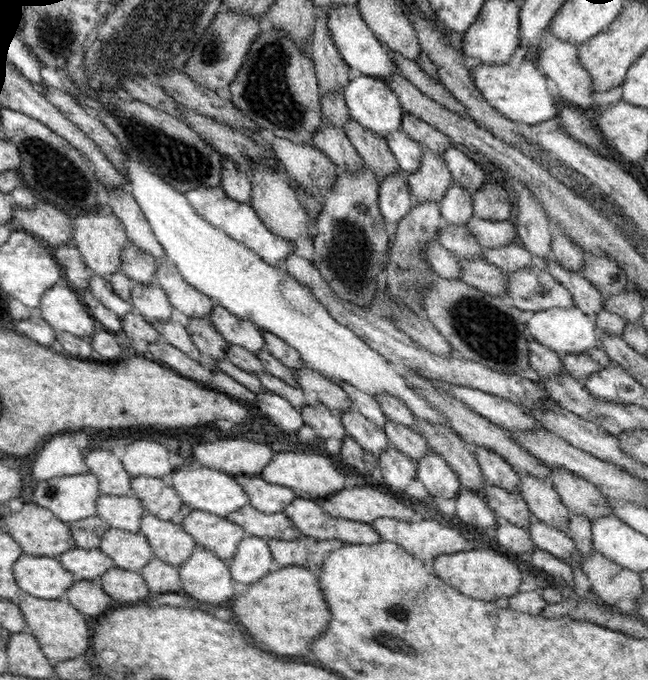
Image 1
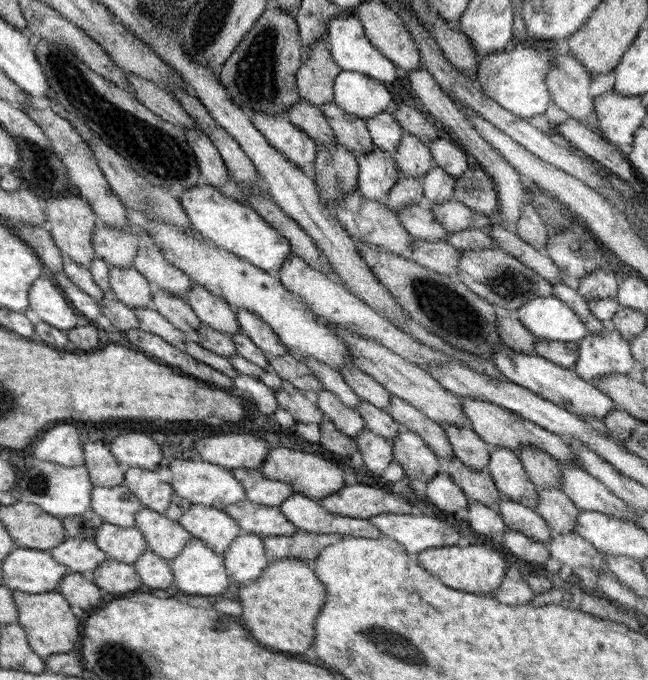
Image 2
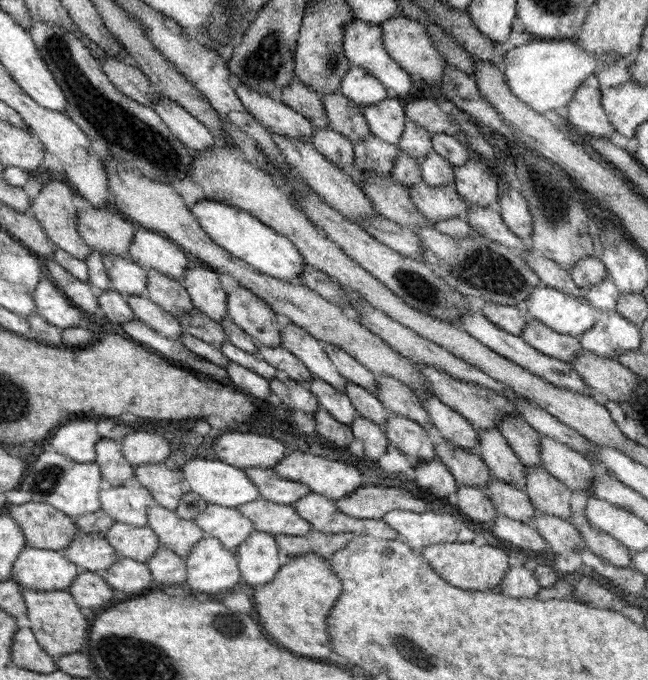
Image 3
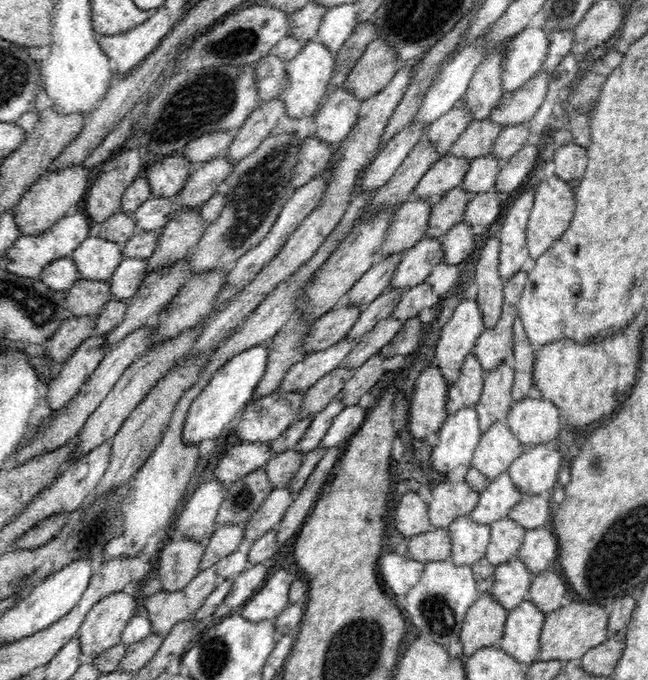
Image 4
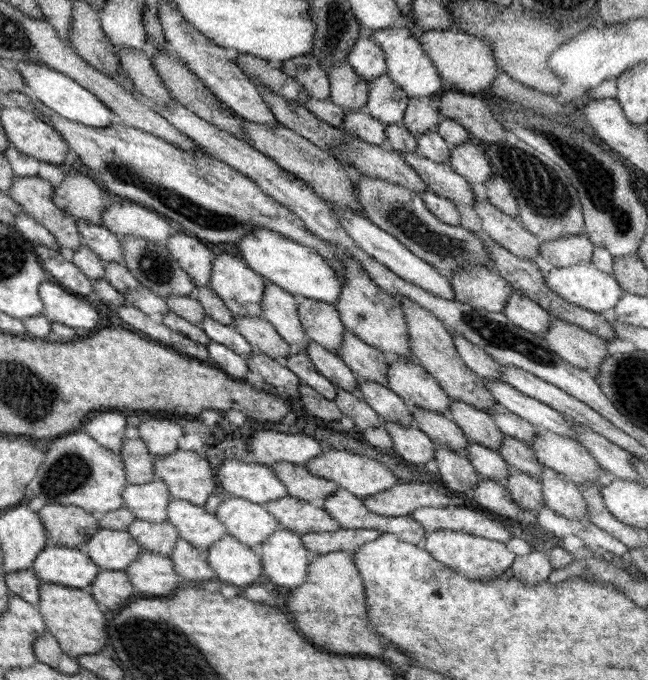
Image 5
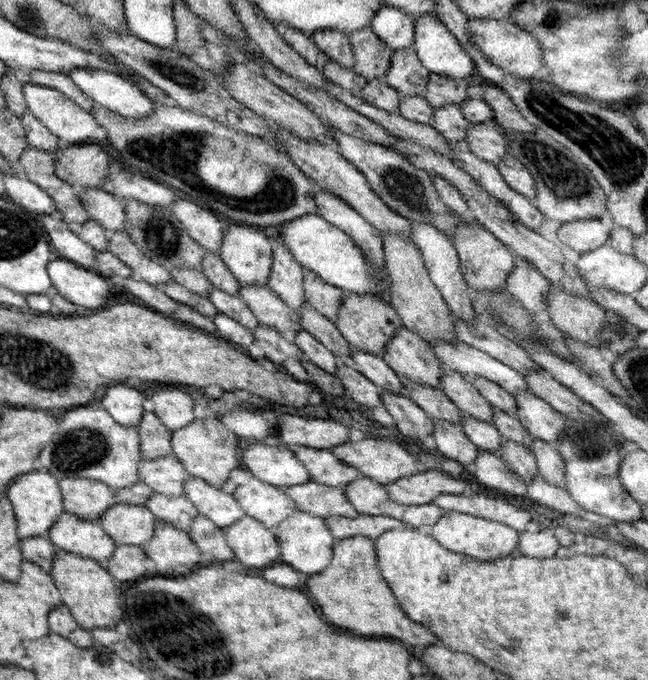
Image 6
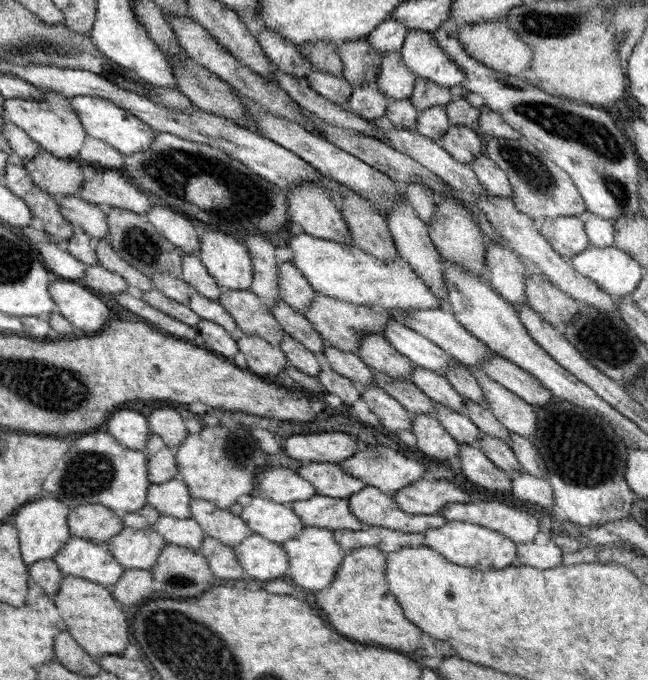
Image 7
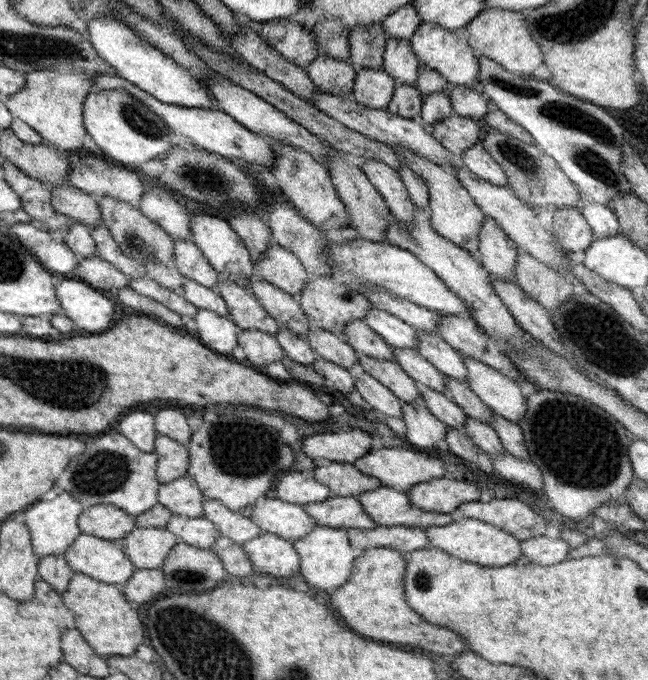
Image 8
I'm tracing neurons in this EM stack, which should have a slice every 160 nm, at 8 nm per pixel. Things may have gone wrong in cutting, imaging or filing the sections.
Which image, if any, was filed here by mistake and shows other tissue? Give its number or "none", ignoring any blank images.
none

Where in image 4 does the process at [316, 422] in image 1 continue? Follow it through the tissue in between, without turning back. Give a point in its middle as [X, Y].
[362, 381]

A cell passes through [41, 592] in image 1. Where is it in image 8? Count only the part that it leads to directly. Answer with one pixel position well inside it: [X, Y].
[102, 559]

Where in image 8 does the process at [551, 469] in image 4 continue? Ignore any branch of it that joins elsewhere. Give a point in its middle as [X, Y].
[272, 556]

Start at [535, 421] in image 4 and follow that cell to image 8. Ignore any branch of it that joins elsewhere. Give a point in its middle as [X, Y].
[328, 559]

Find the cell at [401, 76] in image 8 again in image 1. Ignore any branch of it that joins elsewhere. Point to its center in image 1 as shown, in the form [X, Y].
[408, 153]

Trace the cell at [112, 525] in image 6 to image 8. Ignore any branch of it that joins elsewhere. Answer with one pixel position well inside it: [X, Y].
[149, 548]

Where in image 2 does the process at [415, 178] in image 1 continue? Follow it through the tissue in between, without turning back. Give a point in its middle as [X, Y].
[415, 159]

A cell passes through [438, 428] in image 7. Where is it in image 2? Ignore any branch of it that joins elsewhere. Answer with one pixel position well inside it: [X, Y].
[486, 521]

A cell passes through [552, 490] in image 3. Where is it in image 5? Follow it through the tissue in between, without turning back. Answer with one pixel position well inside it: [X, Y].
[519, 456]

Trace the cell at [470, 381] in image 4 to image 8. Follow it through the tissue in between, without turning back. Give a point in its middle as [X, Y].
[345, 480]

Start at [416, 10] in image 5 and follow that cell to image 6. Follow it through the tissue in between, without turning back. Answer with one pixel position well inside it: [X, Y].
[493, 1]

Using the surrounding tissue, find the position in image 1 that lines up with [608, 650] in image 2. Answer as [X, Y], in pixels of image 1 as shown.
[627, 653]

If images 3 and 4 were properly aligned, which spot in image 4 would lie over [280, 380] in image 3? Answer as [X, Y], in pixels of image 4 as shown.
[359, 384]

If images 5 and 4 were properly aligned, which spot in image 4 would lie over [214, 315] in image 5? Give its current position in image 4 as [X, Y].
[281, 449]

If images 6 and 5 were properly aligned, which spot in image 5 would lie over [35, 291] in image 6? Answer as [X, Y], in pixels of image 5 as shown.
[32, 315]

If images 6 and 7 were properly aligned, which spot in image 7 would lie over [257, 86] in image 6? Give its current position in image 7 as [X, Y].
[236, 110]

